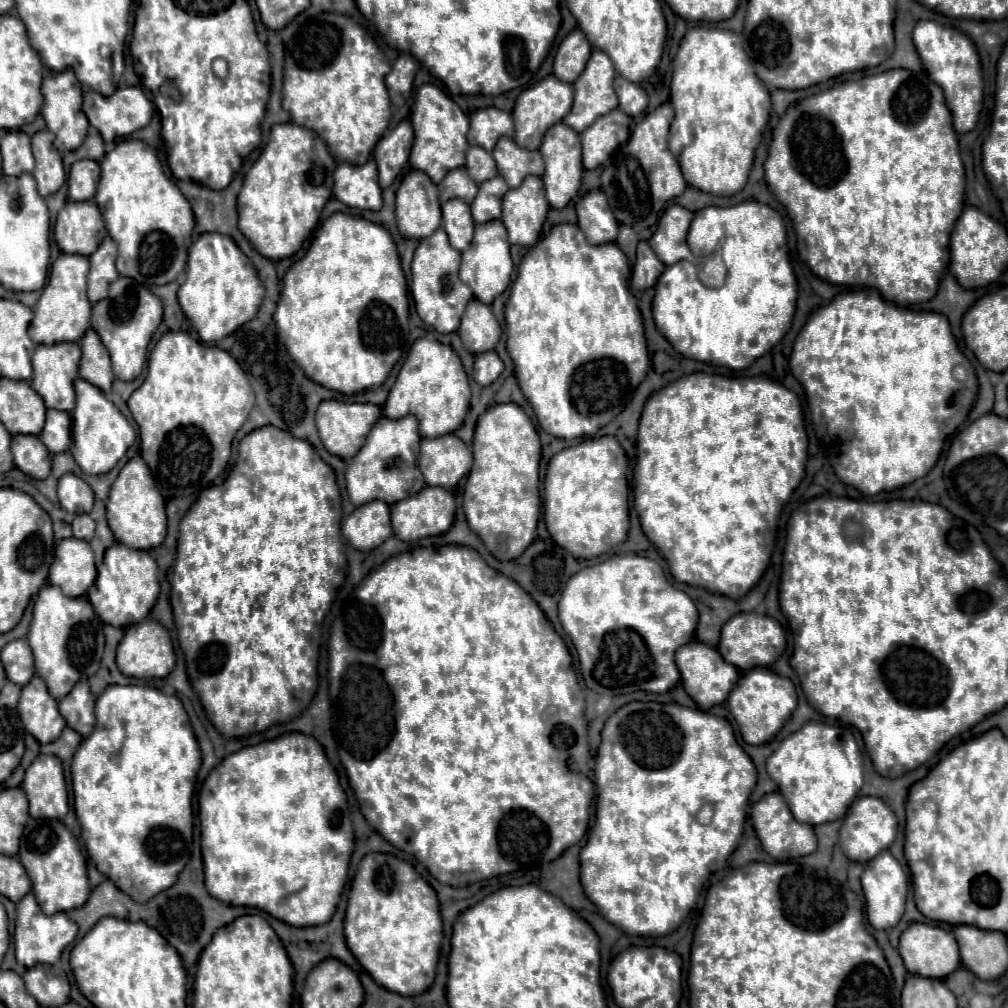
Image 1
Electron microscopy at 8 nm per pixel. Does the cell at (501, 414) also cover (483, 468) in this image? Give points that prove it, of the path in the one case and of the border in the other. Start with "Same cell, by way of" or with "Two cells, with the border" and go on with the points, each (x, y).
Same cell, by way of (483, 428), (481, 459)

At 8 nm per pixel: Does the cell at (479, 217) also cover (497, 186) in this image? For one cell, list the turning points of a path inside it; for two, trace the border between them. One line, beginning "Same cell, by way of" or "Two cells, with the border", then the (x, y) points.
Same cell, by way of (482, 195)

